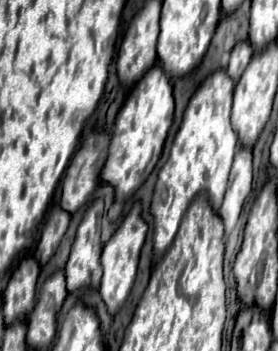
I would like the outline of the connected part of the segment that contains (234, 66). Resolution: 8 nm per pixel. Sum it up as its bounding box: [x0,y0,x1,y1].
[228,40,252,80]

